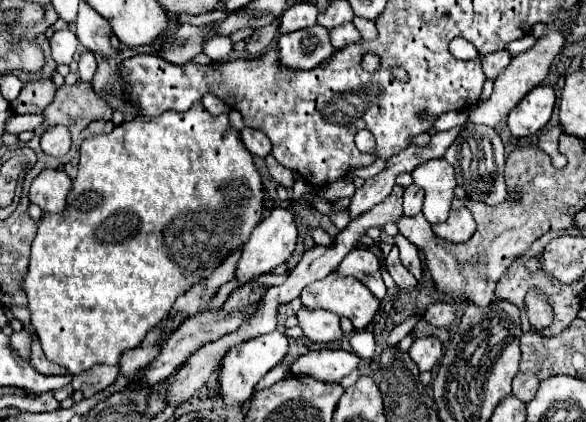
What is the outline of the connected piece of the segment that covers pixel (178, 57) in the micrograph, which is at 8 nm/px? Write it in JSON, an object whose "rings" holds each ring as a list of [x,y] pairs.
{"rings":[[[180,25],[174,33],[166,35],[162,39],[162,57],[170,63],[184,65],[194,55],[202,53],[202,41],[212,35],[212,25],[206,27],[192,27],[192,25]]]}

